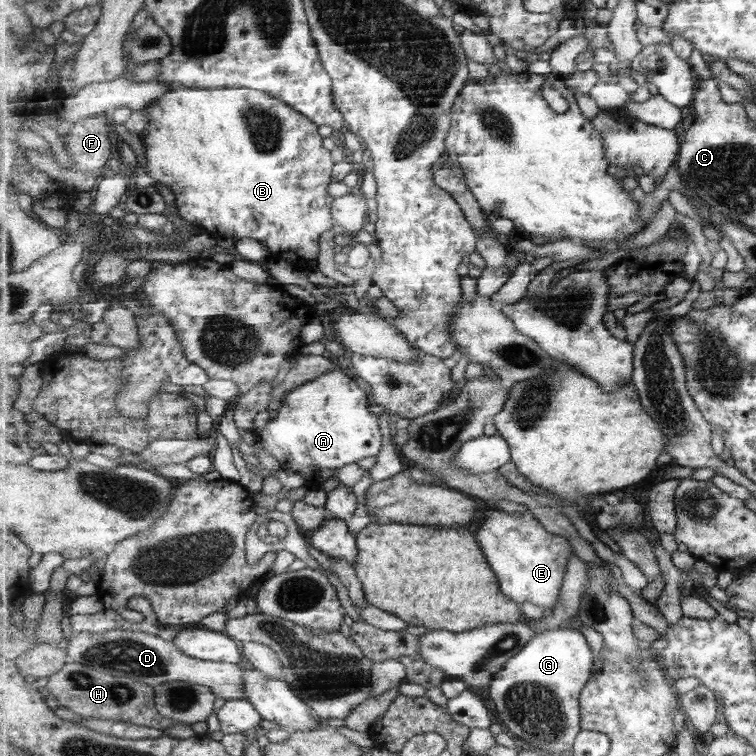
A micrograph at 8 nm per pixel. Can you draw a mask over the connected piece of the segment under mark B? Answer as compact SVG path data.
M176 83L169 84L169 91L159 97L145 109L148 117L148 126L140 134L144 145L146 159L146 173L156 183L168 186L175 194L175 210L177 214L191 224L202 226L211 236L221 238L255 238L269 250L273 256L293 261L301 268L314 267L319 256L319 238L328 230L333 229L336 218L333 216L333 198L329 192L331 185L331 172L335 162L331 159L331 152L325 148L324 138L319 134L319 125L308 116L289 106L285 101L274 97L265 91L252 88L195 88Z

